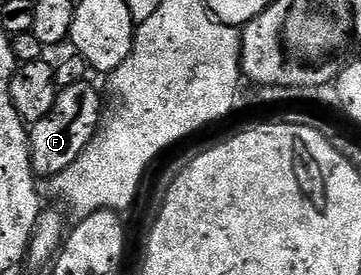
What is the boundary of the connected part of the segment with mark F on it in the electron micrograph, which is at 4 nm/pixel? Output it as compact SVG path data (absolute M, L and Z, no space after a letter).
M84 80L77 84L62 87L59 95L55 97L55 103L49 112L49 116L30 123L31 170L35 173L36 179L50 180L56 178L61 172L65 172L65 168L69 168L69 164L73 164L73 160L77 160L77 156L81 156L81 152L85 152L85 148L94 140L95 133L99 131L105 117L105 98L103 94L102 98L89 83L90 81Z

